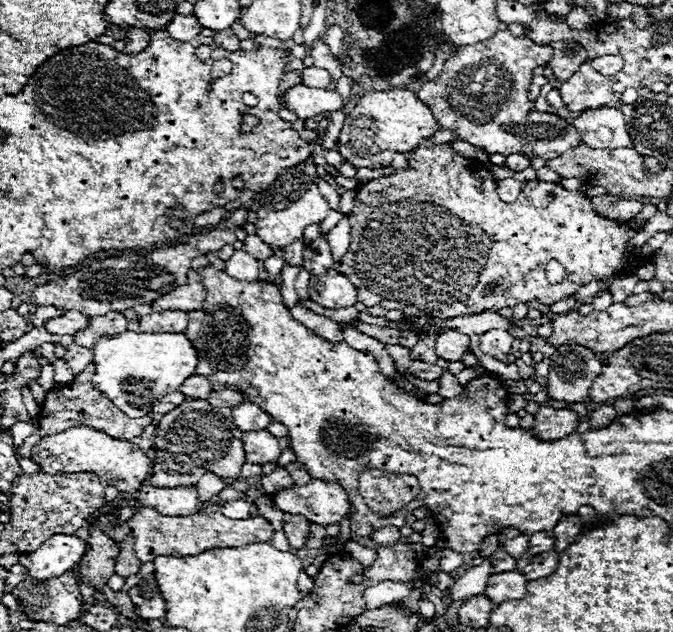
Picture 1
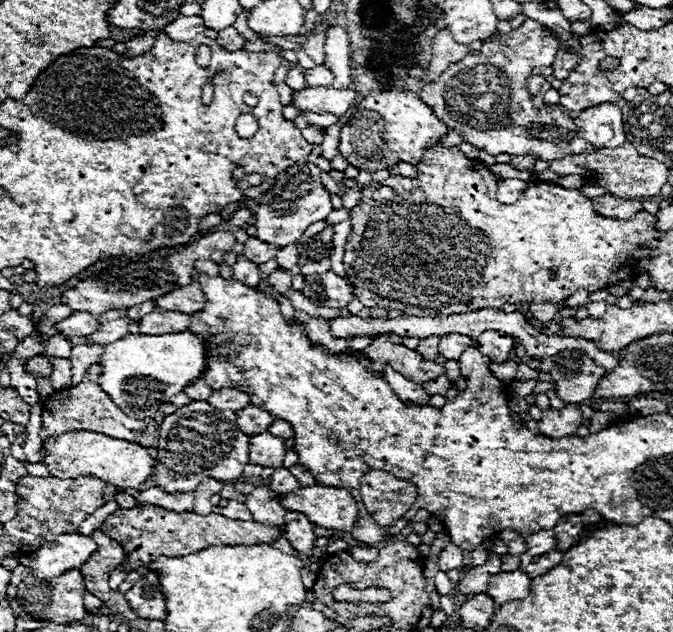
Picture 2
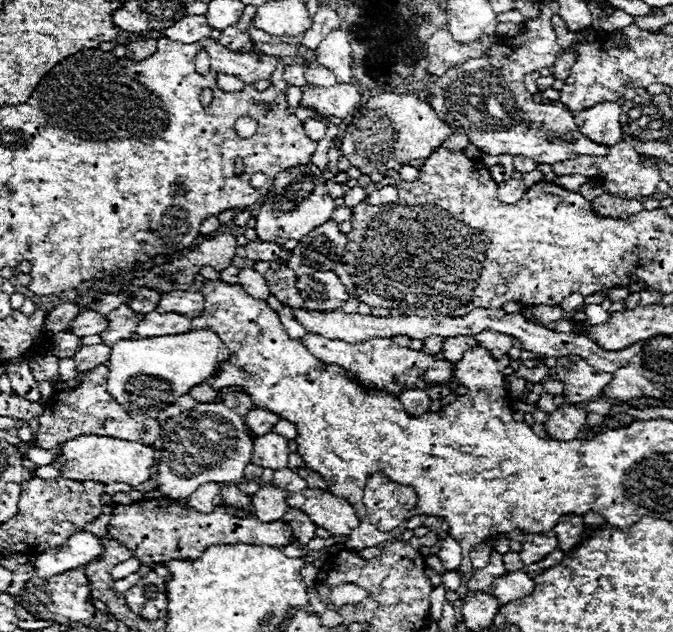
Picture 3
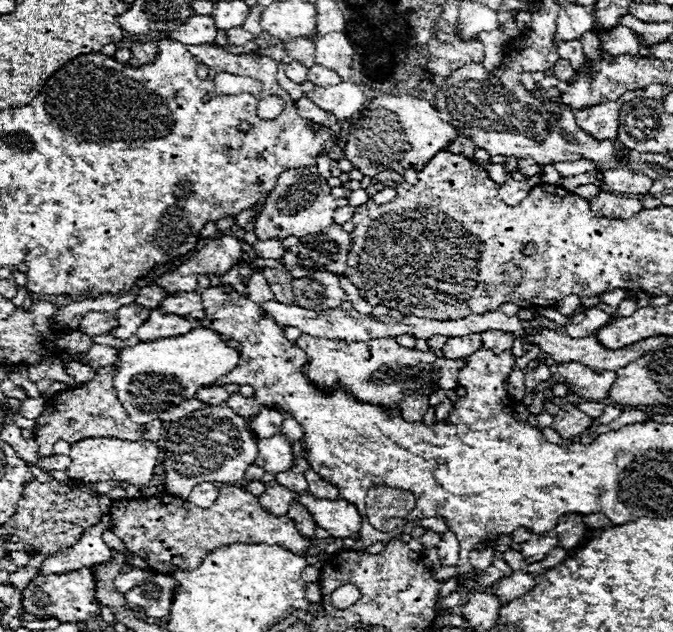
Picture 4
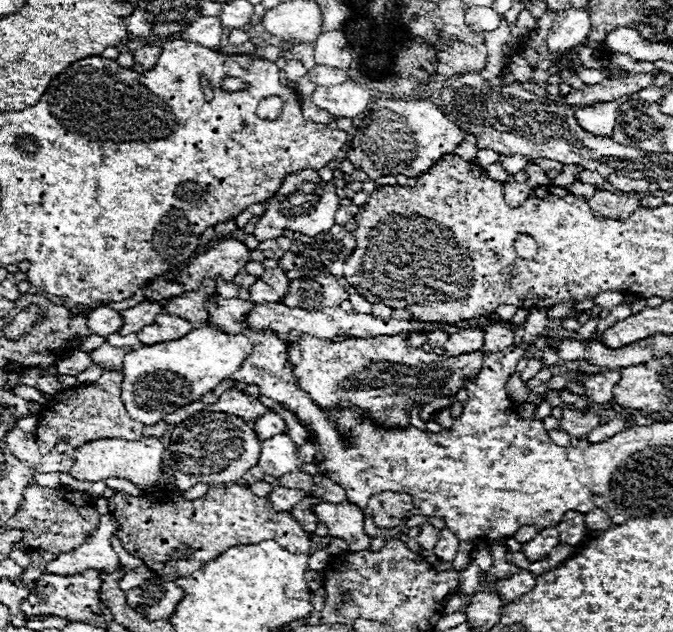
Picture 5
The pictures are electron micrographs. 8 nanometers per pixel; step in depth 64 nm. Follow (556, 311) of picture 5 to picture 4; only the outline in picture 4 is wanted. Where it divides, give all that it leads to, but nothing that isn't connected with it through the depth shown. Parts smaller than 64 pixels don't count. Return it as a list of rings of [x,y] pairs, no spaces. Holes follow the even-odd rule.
[[[570,294],[566,298],[562,298],[558,304],[556,304],[556,310],[562,314],[562,316],[572,316],[576,310],[580,310],[580,298]]]

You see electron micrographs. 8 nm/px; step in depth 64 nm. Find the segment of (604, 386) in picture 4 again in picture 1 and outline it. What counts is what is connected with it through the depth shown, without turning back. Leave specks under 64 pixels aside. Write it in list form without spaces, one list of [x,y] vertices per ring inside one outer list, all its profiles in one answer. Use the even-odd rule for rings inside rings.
[[[578,344],[560,346],[552,356],[550,374],[546,378],[548,396],[568,404],[582,402],[590,394],[590,386],[602,372],[600,358]]]

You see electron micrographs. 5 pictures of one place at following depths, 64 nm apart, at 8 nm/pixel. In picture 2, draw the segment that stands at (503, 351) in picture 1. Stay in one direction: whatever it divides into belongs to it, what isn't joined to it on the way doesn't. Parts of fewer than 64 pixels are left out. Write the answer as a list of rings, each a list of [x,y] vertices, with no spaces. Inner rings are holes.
[[[486,330],[478,336],[478,348],[484,356],[488,356],[494,362],[506,362],[510,350],[514,348],[514,338],[504,334],[504,332],[496,332],[496,330]]]

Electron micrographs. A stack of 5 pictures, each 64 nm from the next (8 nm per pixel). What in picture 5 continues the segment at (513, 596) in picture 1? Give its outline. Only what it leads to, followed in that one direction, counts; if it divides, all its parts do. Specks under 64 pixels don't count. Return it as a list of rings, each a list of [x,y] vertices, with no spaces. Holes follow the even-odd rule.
[[[520,570],[518,574],[514,574],[510,578],[496,580],[496,592],[508,604],[508,602],[520,598],[522,594],[530,592],[534,588],[534,582],[536,582],[534,574],[530,574],[528,570]]]

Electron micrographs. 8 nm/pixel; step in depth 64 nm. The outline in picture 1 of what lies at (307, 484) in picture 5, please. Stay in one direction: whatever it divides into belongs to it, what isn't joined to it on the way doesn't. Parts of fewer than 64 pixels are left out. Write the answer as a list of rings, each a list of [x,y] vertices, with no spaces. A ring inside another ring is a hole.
[[[278,466],[274,472],[262,476],[262,490],[264,490],[266,494],[276,494],[276,492],[280,492],[280,490],[284,490],[284,488],[292,488],[292,486],[294,486],[294,480],[292,480],[290,474],[288,474],[284,468],[280,468],[280,466]]]

